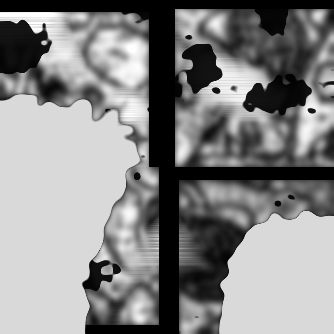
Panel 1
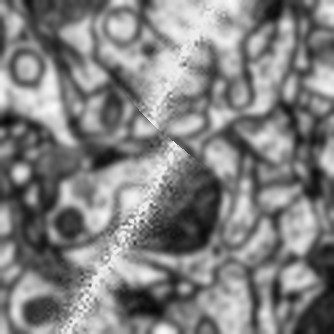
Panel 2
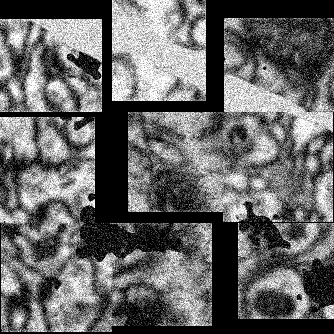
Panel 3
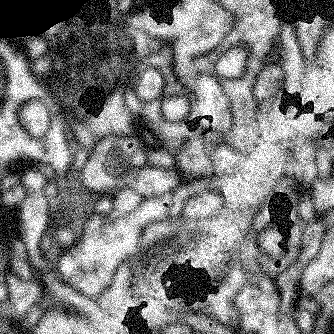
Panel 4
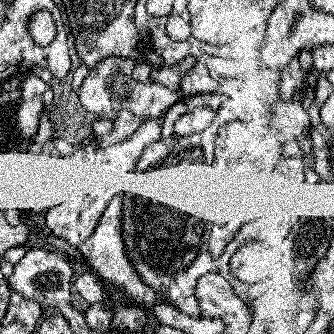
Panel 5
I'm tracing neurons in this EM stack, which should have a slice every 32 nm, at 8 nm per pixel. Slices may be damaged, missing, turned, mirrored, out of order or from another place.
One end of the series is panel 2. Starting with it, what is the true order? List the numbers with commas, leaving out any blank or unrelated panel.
2, 1, 3, 4, 5

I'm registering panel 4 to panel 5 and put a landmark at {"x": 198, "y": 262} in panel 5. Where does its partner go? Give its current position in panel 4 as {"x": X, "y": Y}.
{"x": 233, "y": 273}

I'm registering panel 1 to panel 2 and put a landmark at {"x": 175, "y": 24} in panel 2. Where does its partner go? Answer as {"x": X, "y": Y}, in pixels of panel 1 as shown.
{"x": 134, "y": 71}

